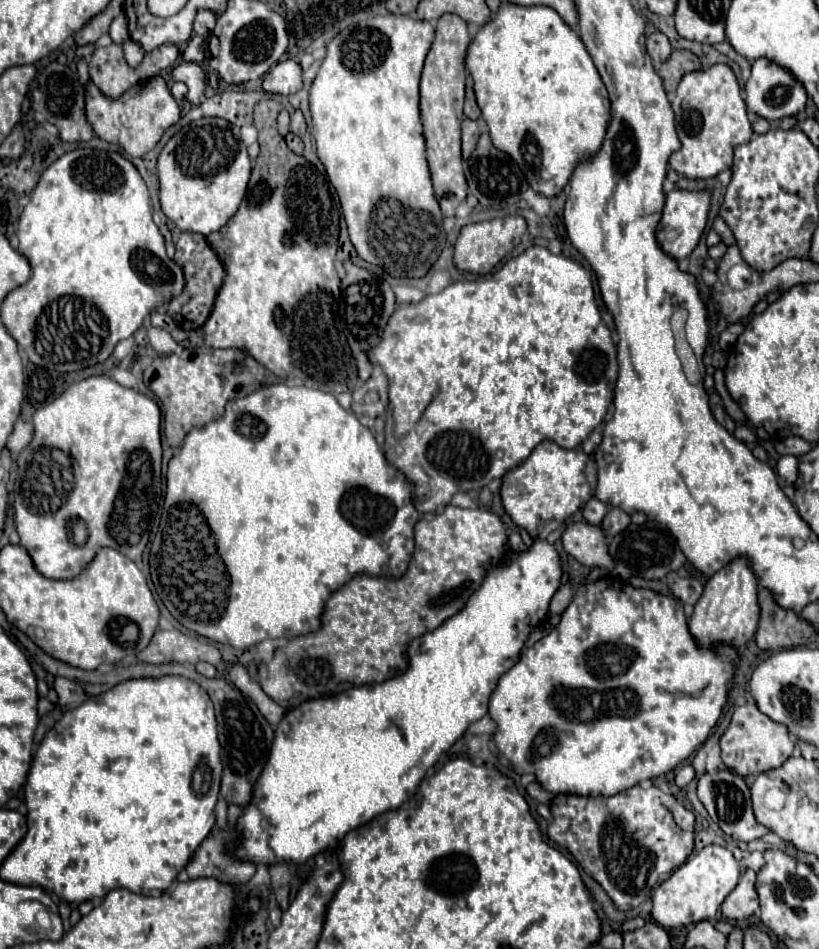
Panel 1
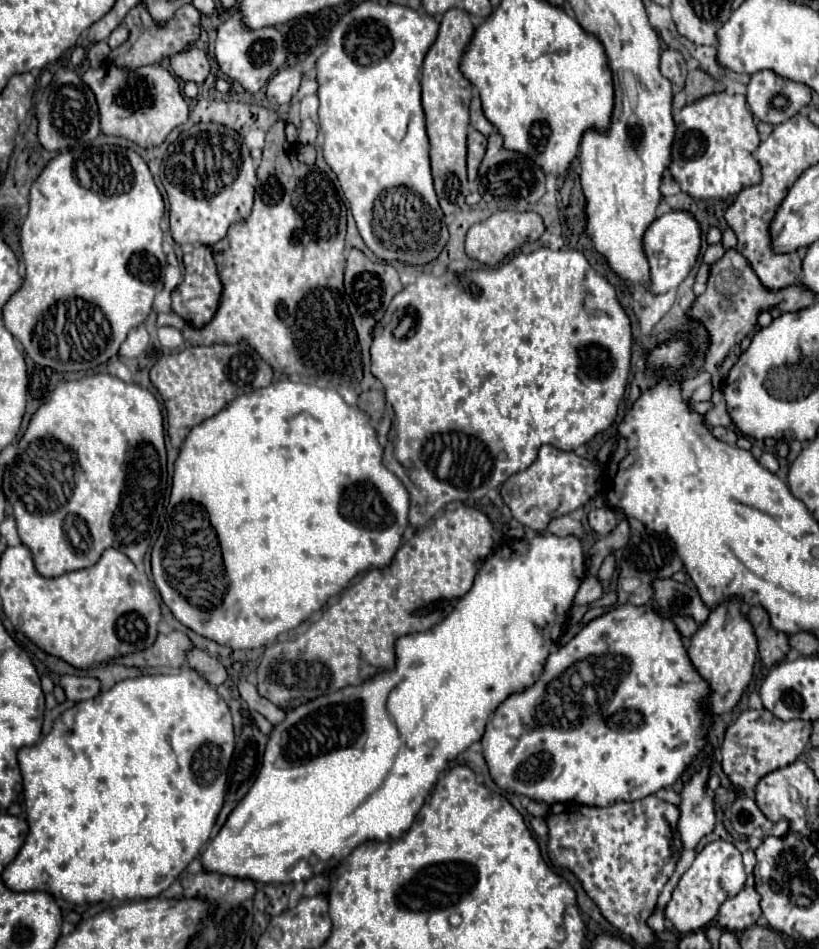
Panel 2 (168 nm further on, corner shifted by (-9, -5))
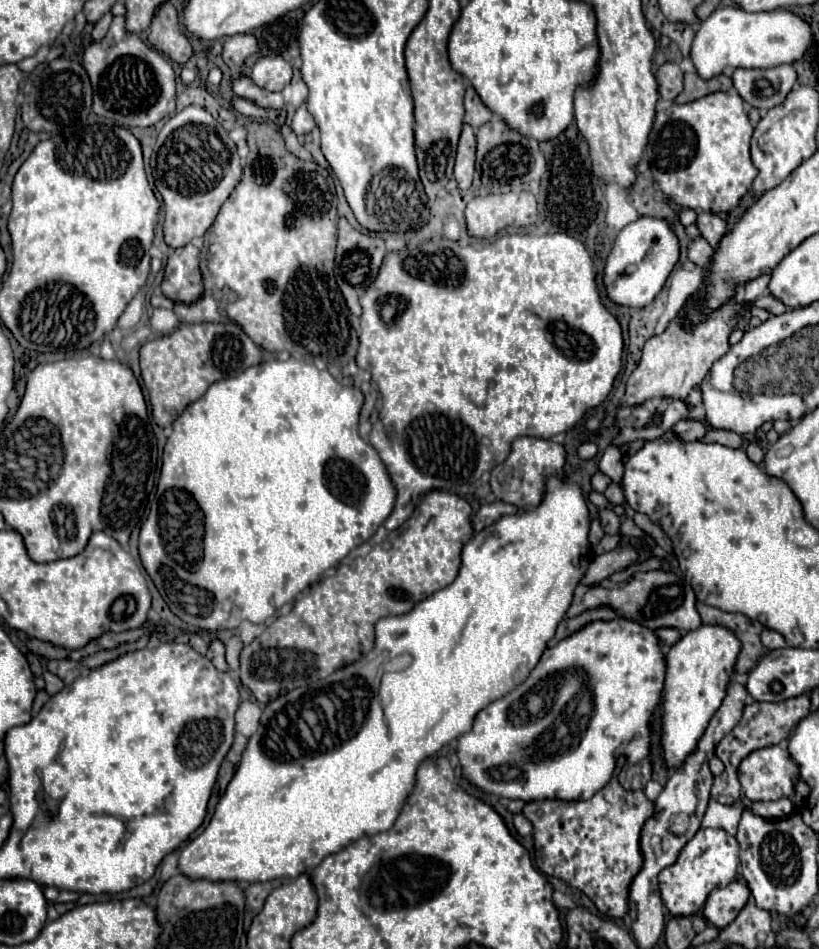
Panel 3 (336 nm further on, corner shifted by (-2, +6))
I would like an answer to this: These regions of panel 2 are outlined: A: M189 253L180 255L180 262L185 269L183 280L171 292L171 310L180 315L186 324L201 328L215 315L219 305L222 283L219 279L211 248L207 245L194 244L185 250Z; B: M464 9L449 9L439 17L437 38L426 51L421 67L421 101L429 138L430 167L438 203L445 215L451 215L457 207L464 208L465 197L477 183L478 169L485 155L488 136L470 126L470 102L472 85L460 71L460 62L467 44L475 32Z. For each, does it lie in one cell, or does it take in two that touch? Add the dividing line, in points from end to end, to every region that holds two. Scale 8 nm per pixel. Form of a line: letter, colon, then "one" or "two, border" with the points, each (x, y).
A: one
B: two, border (470, 126), (467, 129), (465, 165), (467, 180), (471, 184)

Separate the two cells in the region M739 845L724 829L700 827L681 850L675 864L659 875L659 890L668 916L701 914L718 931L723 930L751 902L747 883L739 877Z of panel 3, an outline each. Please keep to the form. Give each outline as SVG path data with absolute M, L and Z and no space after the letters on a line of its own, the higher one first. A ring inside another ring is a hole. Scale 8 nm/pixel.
M700 827L681 850L676 863L660 872L659 890L668 916L700 914L707 896L714 889L724 888L739 877L739 862L739 845L735 836L730 836L720 827Z
M740 877L724 888L714 889L707 896L701 914L718 931L723 930L738 916L740 910L751 902L752 897L747 883Z

